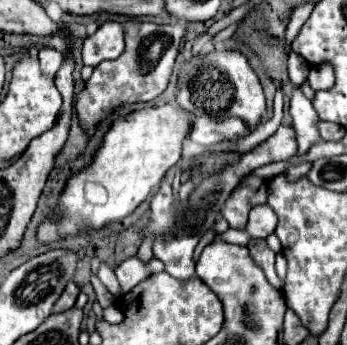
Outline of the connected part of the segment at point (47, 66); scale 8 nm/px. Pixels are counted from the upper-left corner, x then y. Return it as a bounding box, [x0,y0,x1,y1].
[39,48,63,78]

